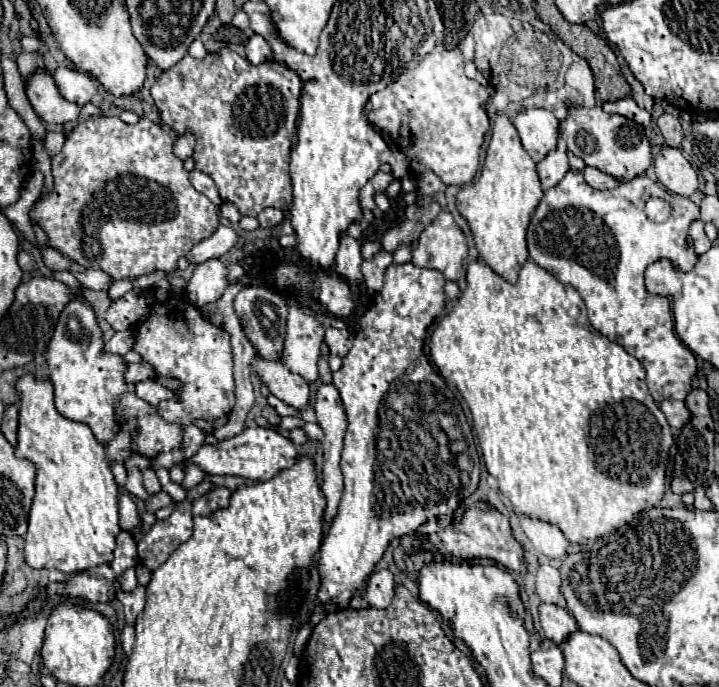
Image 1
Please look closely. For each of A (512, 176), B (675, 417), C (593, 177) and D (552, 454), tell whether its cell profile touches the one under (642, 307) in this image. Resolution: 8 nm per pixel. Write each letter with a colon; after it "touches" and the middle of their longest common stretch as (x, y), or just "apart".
A: touches (529, 225)
B: touches (671, 399)
C: touches (596, 188)
D: touches (629, 354)

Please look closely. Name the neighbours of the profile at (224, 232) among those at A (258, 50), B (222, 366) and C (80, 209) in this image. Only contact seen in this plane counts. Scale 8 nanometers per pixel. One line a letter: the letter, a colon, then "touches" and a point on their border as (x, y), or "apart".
A: apart
B: apart
C: touches (203, 239)

